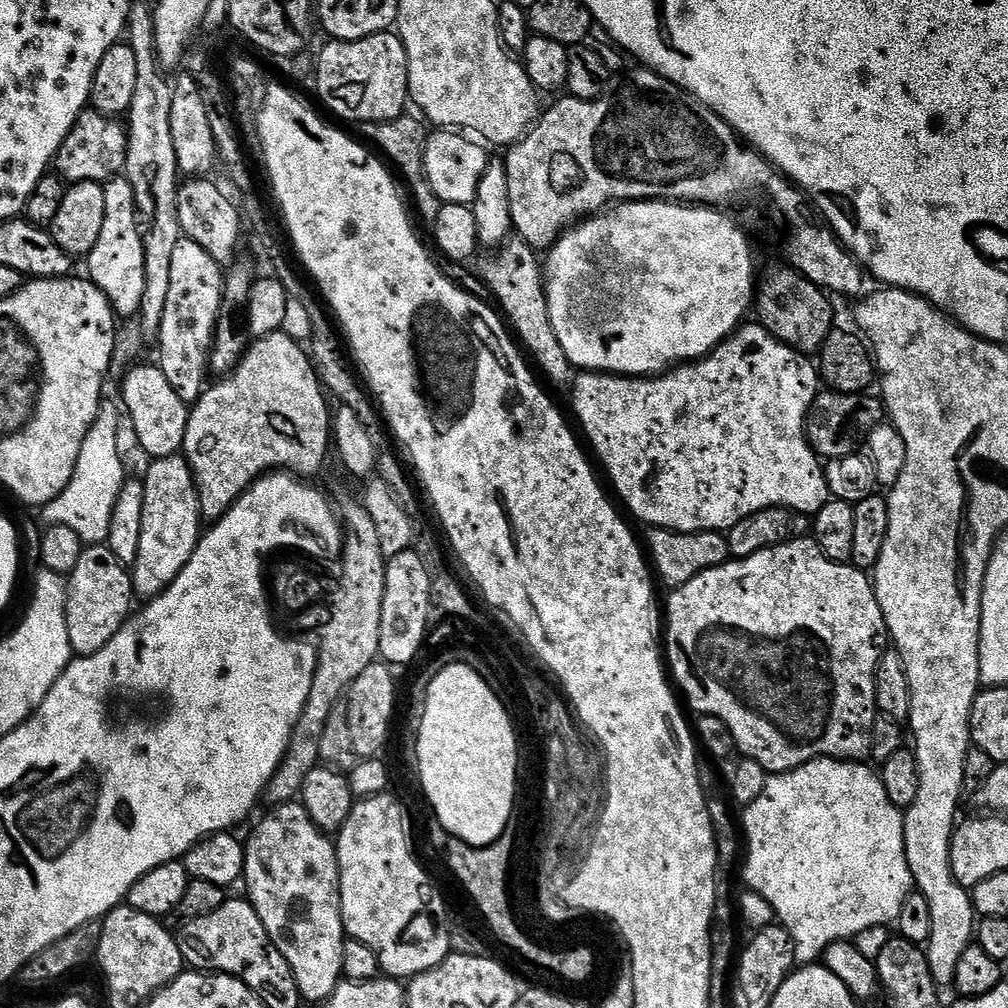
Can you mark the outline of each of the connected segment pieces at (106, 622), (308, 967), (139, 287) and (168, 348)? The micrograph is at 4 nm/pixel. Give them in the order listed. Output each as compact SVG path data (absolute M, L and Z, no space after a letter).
M103 543L85 547L82 558L78 558L78 566L74 566L71 576L67 577L66 587L68 589L68 605L62 617L62 623L68 627L67 647L76 651L77 657L89 656L106 646L114 634L128 621L130 613L133 611L132 600L134 593L132 590L132 578L129 569L120 563L111 550Z
M299 802L277 804L271 811L272 813L253 830L252 837L247 837L244 845L246 862L244 863L242 884L243 887L248 887L246 899L248 903L254 906L258 918L262 918L262 926L266 926L266 934L270 934L270 942L274 942L274 946L278 946L278 950L282 950L286 962L290 962L290 970L298 982L298 990L300 991L301 997L307 1003L309 1000L312 1004L323 1005L331 999L336 987L342 983L342 977L344 975L344 971L342 970L342 946L346 939L346 929L344 919L342 918L342 910L340 909L340 867L338 866L336 846L333 837L329 833L324 832L318 826L314 826L314 822L310 818L310 814L306 814L303 804Z
M113 176L104 184L106 194L106 218L102 222L102 234L98 246L86 258L87 275L97 284L112 304L112 310L120 318L132 318L142 306L142 290L146 290L144 273L144 251L140 233L140 215L136 213L134 186L130 186L127 176Z
M180 239L170 265L170 290L158 337L158 367L166 382L170 382L171 388L177 392L178 398L182 398L182 402L189 406L200 399L209 383L208 355L212 352L212 339L216 337L216 323L224 301L225 275L222 265L214 262L214 258L210 258L210 254L206 254L198 242Z

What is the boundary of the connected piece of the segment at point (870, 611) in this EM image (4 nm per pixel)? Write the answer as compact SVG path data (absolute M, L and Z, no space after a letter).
M789 538L783 544L762 550L745 560L732 558L722 566L714 566L698 574L698 578L690 578L690 582L686 582L681 588L671 589L672 597L668 600L668 608L666 604L666 664L670 669L671 679L678 688L680 683L679 691L682 696L684 691L689 706L697 714L721 719L729 727L735 747L743 759L753 760L769 774L789 772L806 762L821 758L864 762L871 757L872 727L878 715L874 694L876 667L890 644L882 606L876 597L869 573L851 563L839 564L826 558L815 539L796 539Z

